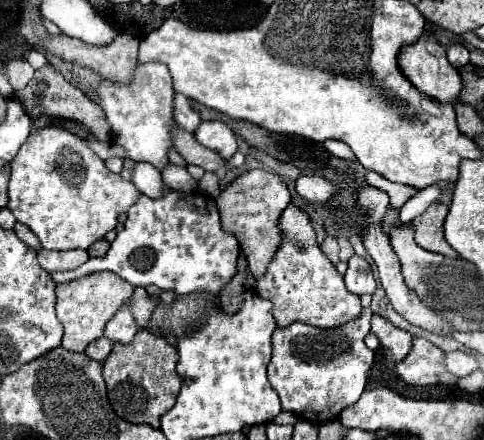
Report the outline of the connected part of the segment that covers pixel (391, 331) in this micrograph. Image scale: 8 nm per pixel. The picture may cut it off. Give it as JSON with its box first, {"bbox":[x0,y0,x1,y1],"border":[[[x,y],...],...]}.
{"bbox":[371,316,413,366],"border":[[[373,316],[373,320],[371,320],[371,332],[379,338],[389,366],[393,366],[393,362],[405,358],[405,354],[411,348],[413,336],[409,332],[393,326],[387,318]]]}

